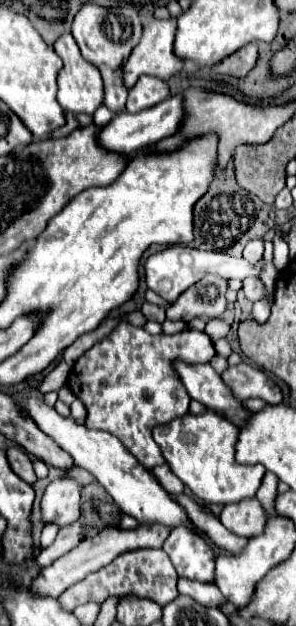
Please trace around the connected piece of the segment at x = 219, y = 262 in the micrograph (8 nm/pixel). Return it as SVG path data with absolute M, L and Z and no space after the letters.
M175 244L175 246L165 248L163 252L157 252L157 254L147 258L145 280L147 280L147 286L153 292L157 292L163 300L175 302L181 292L185 292L189 286L199 282L207 272L217 272L223 278L245 280L245 278L259 278L261 270L263 270L263 260L257 266L251 266L243 258L233 258L233 256L227 256L227 254L221 254L221 252L203 252L203 250L197 250L197 248L191 248L191 246Z

